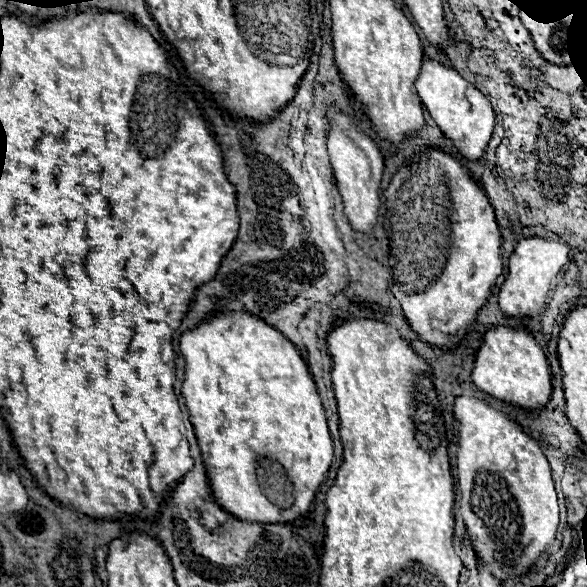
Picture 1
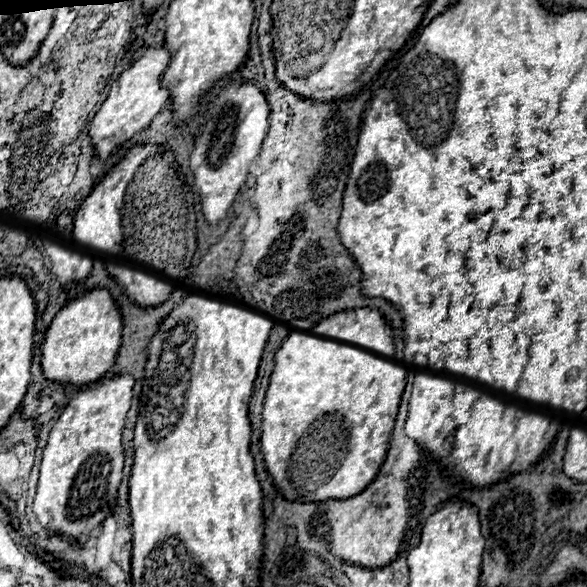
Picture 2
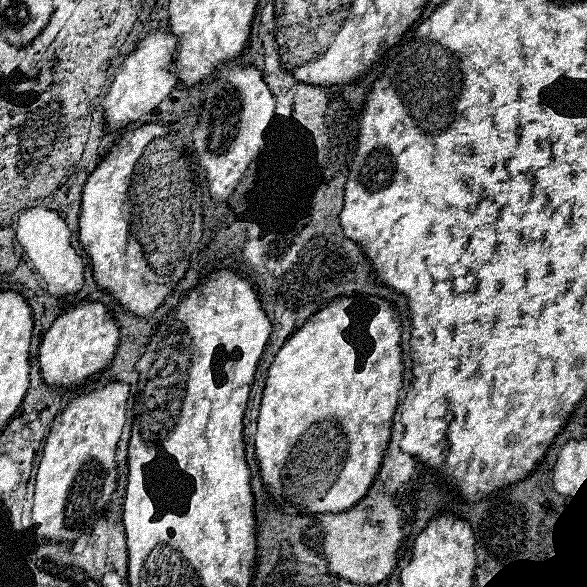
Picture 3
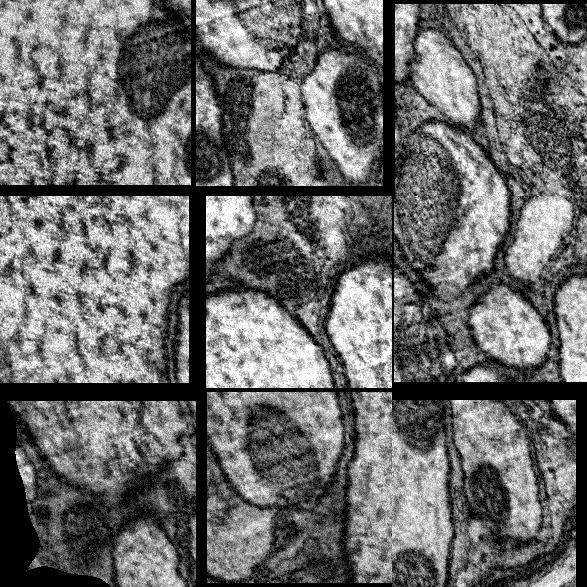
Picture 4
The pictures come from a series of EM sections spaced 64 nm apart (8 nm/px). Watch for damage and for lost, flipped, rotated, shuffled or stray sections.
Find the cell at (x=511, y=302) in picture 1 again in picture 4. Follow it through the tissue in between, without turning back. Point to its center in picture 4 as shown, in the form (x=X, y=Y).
(x=544, y=216)

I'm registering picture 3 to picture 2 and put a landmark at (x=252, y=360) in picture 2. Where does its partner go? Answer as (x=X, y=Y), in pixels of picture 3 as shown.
(x=248, y=371)

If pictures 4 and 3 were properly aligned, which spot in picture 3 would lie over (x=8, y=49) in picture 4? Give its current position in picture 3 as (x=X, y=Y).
(x=573, y=60)

